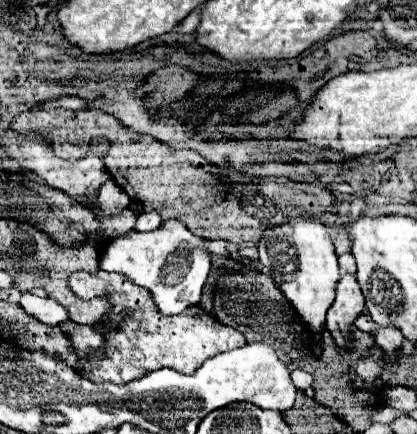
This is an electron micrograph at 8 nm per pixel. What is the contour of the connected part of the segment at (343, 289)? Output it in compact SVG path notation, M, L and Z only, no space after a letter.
M344 274L336 284L334 304L326 314L326 328L332 332L340 348L352 346L352 342L346 342L346 338L350 336L352 324L362 314L362 310L364 310L364 296L358 280L354 274Z

